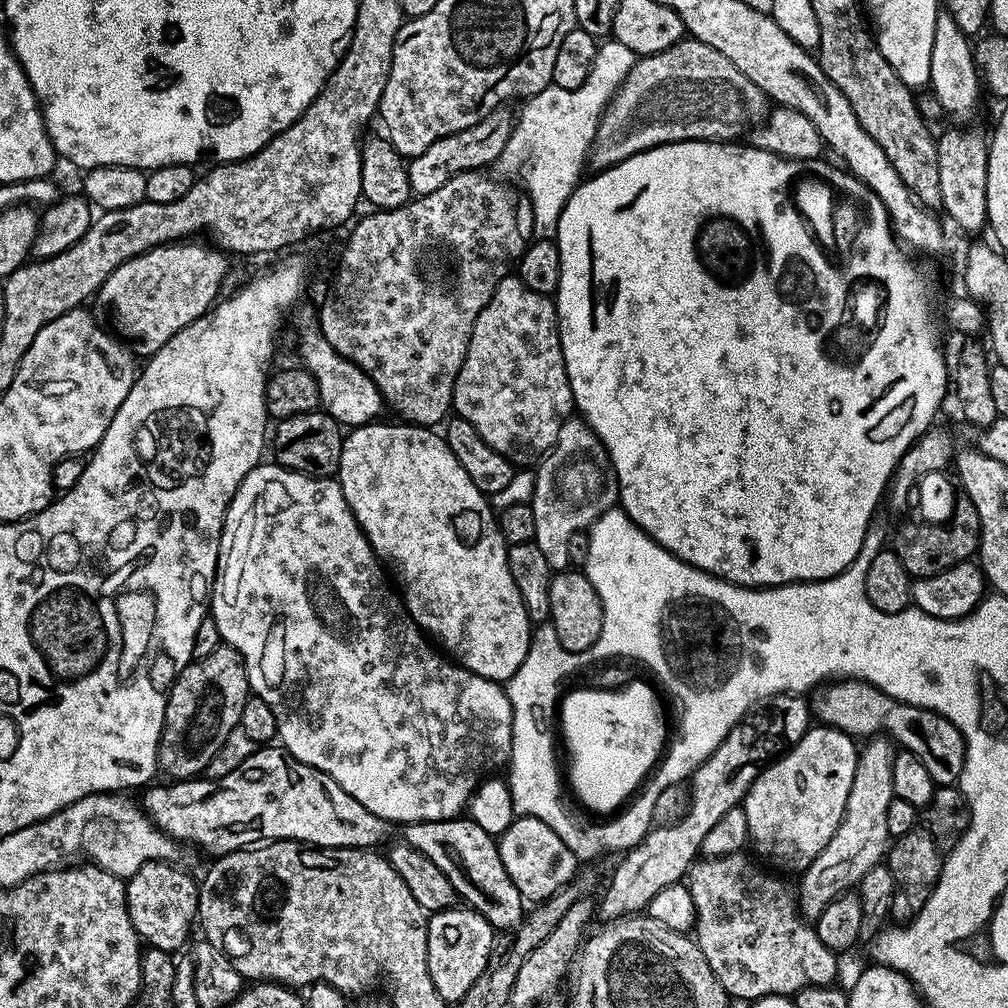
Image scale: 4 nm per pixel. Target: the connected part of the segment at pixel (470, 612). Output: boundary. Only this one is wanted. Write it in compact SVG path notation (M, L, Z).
M398 422L400 424L380 423L361 424L360 427L351 429L344 436L344 445L340 455L340 471L338 473L338 483L342 494L354 514L358 526L364 532L368 545L372 547L373 554L389 569L392 567L404 579L403 604L416 627L431 637L433 641L440 640L441 645L439 644L439 647L445 653L453 652L453 654L448 654L455 657L459 667L468 668L474 674L481 675L482 678L507 682L518 670L518 666L522 666L522 662L527 656L528 647L531 646L532 642L534 625L526 614L526 606L522 606L522 594L518 594L518 586L514 586L514 574L510 574L510 566L508 565L509 545L504 543L504 536L500 532L500 525L494 515L489 497L480 492L478 486L474 486L474 482L470 482L470 474L466 474L466 470L462 470L458 458L454 458L450 446L445 442L439 431L428 426L407 422Z

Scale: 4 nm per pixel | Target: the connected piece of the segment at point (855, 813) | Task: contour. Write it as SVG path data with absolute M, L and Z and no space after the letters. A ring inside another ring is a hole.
M872 738L865 744L868 745L865 748L863 745L856 757L854 782L850 782L850 794L846 798L843 820L826 848L799 877L800 886L796 888L797 907L805 919L815 920L820 917L826 905L857 887L866 872L885 859L890 847L892 837L887 829L886 809L890 807L894 790L894 748L884 738Z

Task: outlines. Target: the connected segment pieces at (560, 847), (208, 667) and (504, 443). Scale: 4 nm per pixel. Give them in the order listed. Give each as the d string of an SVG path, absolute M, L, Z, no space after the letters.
M516 816L512 825L499 836L498 843L502 865L525 901L539 902L550 898L550 894L578 875L578 861L570 846L566 846L566 842L562 842L562 838L538 818Z
M221 643L220 647L206 654L201 660L193 659L192 663L179 669L175 673L176 681L170 684L166 695L166 718L160 735L158 746L158 768L161 773L165 772L173 781L190 780L199 777L204 767L218 754L222 742L226 742L226 734L238 727L240 715L243 712L244 703L250 697L248 687L248 672L244 669L244 660L229 644Z
M509 274L503 276L498 282L498 286L490 298L490 302L478 314L478 318L474 322L474 330L470 334L470 342L466 350L466 358L462 362L462 370L458 374L456 385L452 391L452 408L454 409L455 415L466 418L466 422L470 422L470 426L474 426L474 430L478 430L478 434L482 438L482 442L486 442L486 446L498 450L498 454L505 456L514 466L535 465L537 462L543 460L553 448L557 447L556 439L558 438L558 430L562 430L564 421L569 419L574 405L572 403L570 382L568 381L566 366L564 365L556 306L549 297L530 290L530 286L526 286L520 281L519 275Z

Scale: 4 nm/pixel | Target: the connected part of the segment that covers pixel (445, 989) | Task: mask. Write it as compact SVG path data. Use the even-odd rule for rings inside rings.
M469 906L443 908L442 911L429 915L428 965L430 966L430 978L434 978L434 986L443 1000L449 1002L461 1000L466 994L466 990L470 990L470 986L474 986L474 982L484 973L488 959L492 957L494 951L492 935L494 935L494 929L490 922Z

